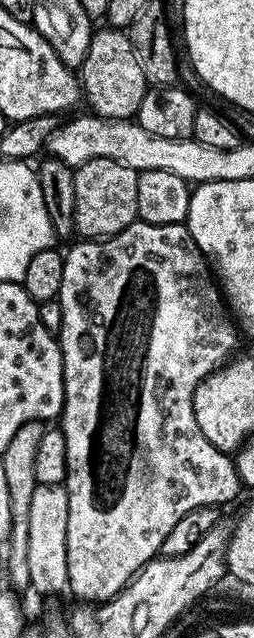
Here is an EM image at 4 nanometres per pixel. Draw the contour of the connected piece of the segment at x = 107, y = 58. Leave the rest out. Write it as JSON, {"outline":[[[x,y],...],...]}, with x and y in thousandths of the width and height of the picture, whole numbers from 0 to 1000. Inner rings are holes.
{"outline":[[[472,45],[382,47],[366,53],[331,100],[307,108],[323,125],[323,149],[366,176],[406,187],[520,187],[543,165],[559,165],[559,152],[583,144],[583,129],[559,114],[559,102],[543,102],[543,89],[528,89],[528,77],[500,53]]]}

